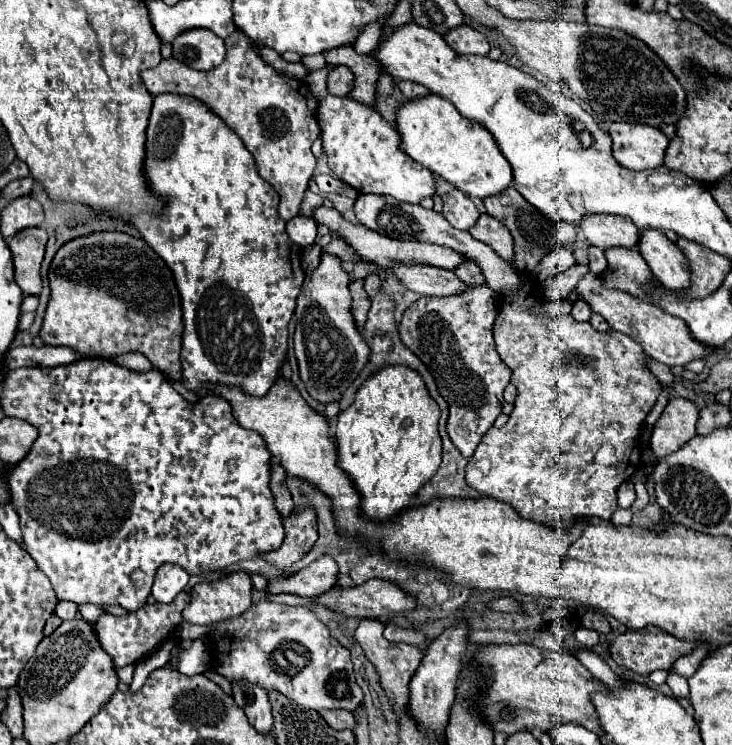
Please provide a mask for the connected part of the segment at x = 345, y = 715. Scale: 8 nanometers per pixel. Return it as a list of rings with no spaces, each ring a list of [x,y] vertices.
[[[331,709],[331,711],[321,711],[321,717],[333,727],[333,729],[353,729],[355,717],[351,711],[343,709]]]

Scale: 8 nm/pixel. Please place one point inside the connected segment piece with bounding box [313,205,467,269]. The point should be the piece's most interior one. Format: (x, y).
(370, 246)

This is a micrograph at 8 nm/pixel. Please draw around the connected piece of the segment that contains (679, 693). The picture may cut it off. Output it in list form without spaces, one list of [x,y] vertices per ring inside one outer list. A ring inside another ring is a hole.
[[[669,673],[667,677],[667,685],[671,687],[673,695],[675,697],[687,697],[689,695],[689,685],[687,685],[687,679],[677,675],[677,673]]]

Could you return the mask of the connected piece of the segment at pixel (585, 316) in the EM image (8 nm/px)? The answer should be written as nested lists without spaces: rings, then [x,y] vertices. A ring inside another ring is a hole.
[[[575,301],[573,309],[571,309],[571,317],[575,317],[575,321],[589,321],[591,317],[591,309],[587,309],[585,301]]]

